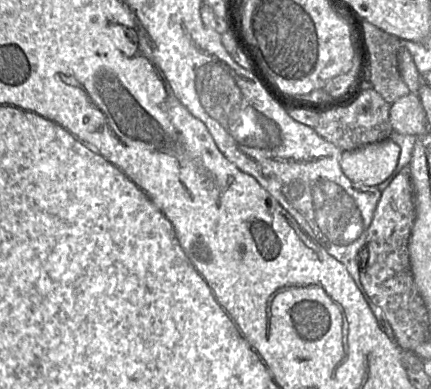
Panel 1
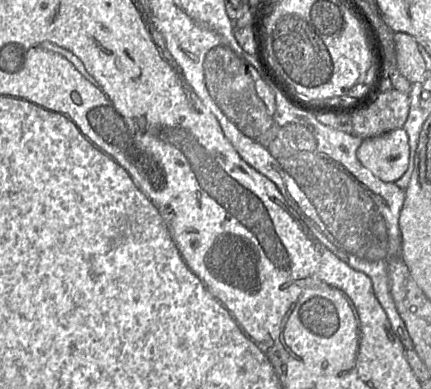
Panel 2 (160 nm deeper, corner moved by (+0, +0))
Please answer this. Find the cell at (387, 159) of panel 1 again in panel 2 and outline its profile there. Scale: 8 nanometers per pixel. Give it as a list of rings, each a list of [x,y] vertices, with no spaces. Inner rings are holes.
[[[403,128],[366,138],[357,150],[360,163],[386,183],[400,179],[409,166],[409,137]]]

